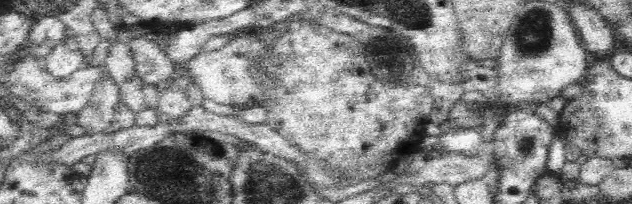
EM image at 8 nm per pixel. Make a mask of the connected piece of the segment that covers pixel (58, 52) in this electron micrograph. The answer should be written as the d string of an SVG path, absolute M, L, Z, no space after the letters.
M67 37L55 45L53 51L46 56L46 71L58 81L66 81L73 73L86 67L86 57L83 56L79 42L73 37Z

